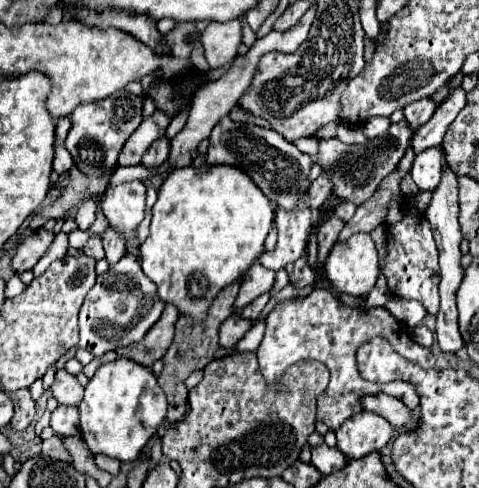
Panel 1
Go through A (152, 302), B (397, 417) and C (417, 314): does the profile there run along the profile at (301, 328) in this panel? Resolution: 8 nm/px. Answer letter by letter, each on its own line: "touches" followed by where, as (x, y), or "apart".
A: apart
B: touches (385, 393)
C: touches (396, 317)

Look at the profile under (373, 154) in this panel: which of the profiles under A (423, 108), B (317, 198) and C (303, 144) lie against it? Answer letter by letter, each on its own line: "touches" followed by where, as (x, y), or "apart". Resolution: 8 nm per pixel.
A: touches (408, 126)
B: touches (330, 181)
C: touches (317, 149)

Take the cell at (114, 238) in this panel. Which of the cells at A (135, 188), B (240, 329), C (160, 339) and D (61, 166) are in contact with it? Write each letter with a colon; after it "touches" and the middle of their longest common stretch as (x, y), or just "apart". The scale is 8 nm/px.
A: touches (122, 234)
B: apart
C: apart
D: apart

